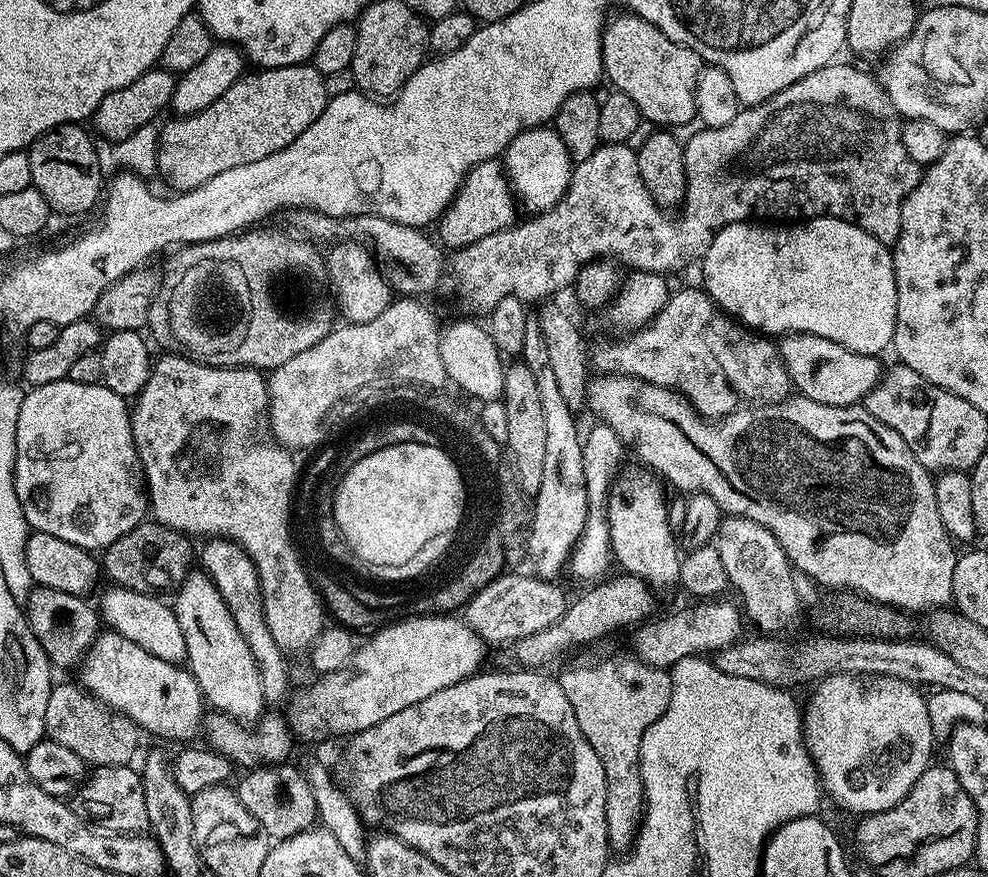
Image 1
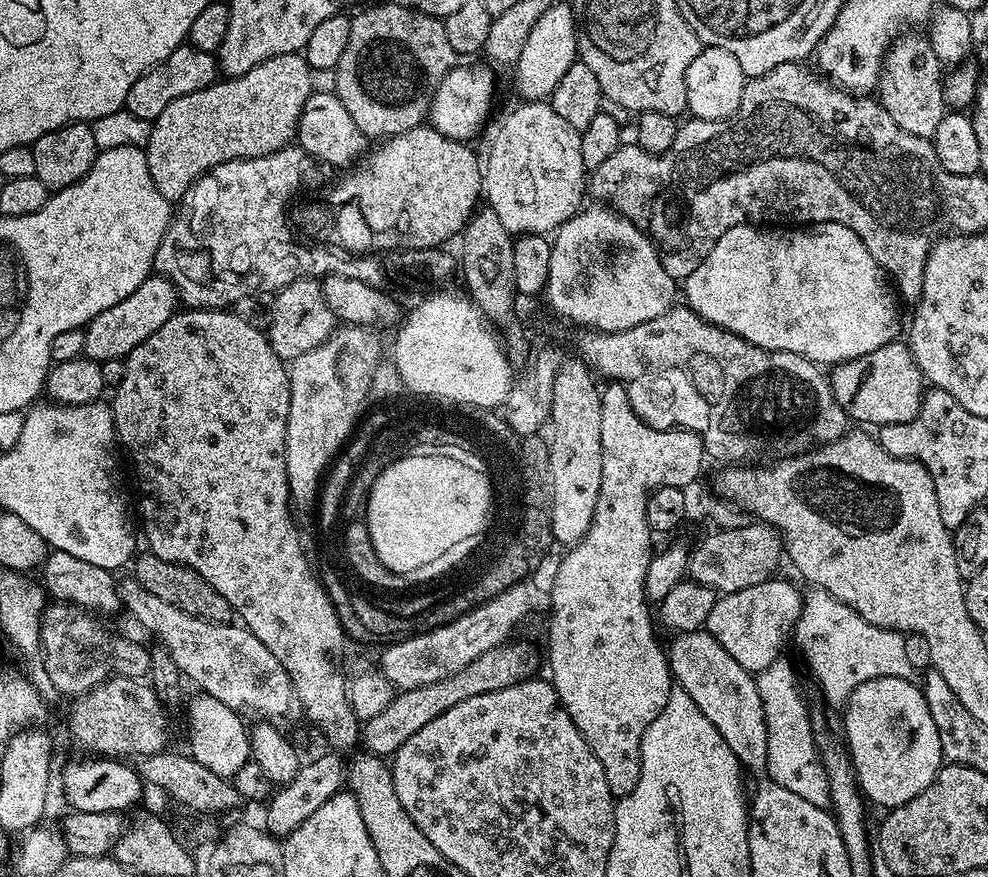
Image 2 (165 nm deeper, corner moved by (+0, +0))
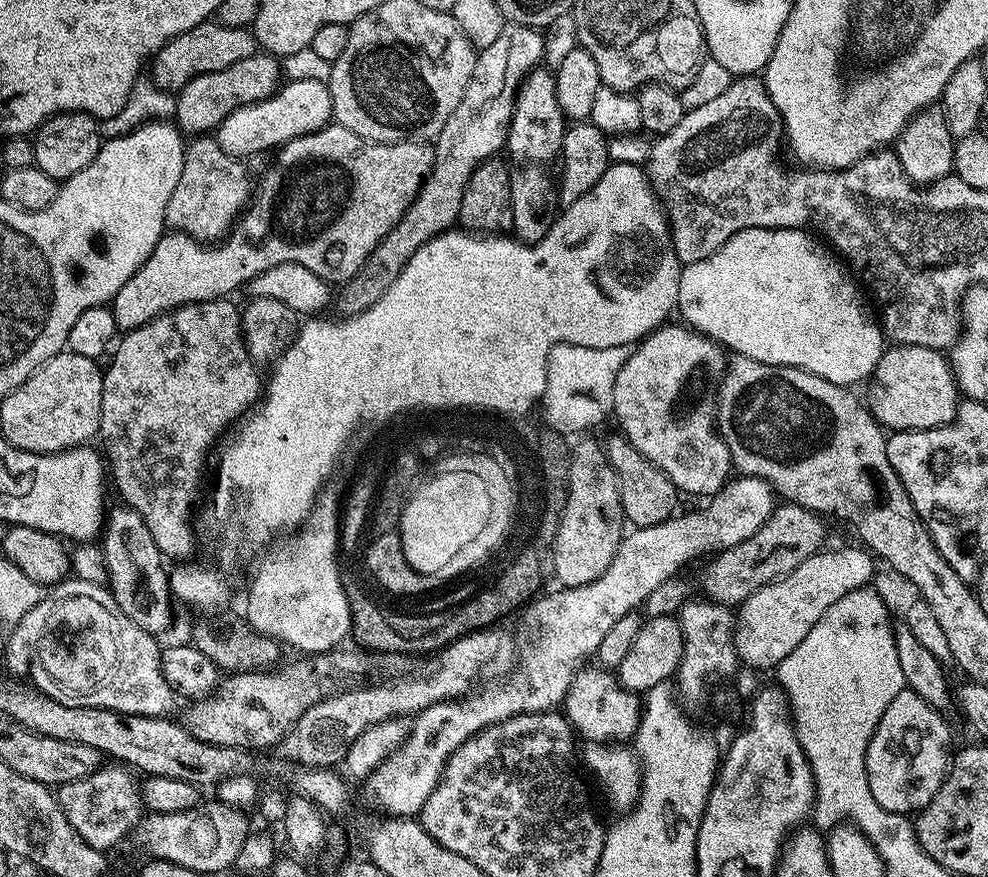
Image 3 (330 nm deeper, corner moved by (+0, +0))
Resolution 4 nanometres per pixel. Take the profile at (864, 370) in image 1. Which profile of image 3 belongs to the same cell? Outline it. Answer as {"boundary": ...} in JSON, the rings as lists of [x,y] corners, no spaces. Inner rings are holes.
{"boundary":[[[892,344],[885,347],[866,387],[868,411],[878,423],[892,432],[926,430],[950,424],[956,418],[962,399],[949,357],[941,349],[917,344]]]}

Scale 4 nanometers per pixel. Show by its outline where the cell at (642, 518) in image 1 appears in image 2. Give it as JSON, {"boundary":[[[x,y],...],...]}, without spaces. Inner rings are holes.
{"boundary":[[[706,630],[682,632],[671,638],[673,639],[672,645],[669,643],[666,651],[673,681],[679,688],[686,690],[686,694],[690,694],[690,698],[694,698],[694,706],[698,706],[698,710],[702,710],[702,714],[706,714],[706,718],[710,718],[710,722],[714,722],[718,734],[722,734],[722,742],[726,742],[726,746],[730,746],[730,750],[734,750],[741,769],[745,773],[767,773],[768,727],[755,675],[742,666],[738,666],[738,662],[731,660],[726,654],[726,650],[722,650],[722,642],[718,642]]]}

